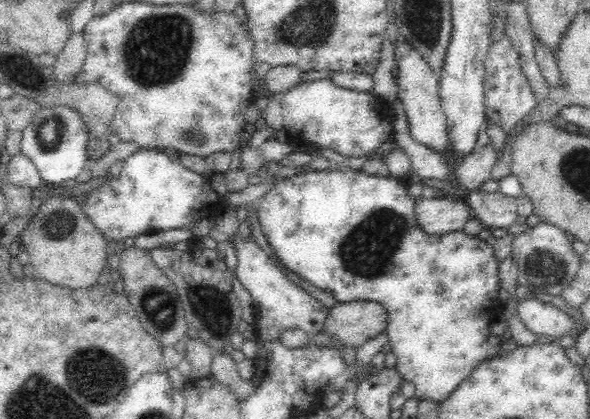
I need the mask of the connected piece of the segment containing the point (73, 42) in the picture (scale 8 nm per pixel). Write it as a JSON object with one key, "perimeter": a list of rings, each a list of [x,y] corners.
{"perimeter":[[[83,32],[71,33],[53,66],[56,83],[72,82],[88,55]]]}

